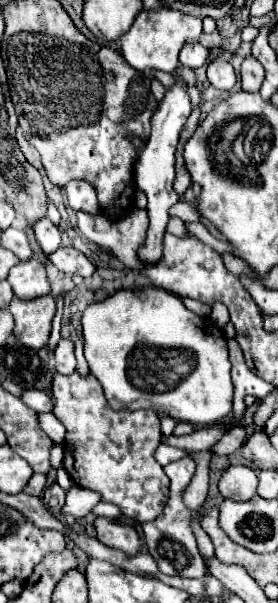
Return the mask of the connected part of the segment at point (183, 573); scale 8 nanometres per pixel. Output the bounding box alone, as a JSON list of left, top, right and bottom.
[142,458,208,578]

